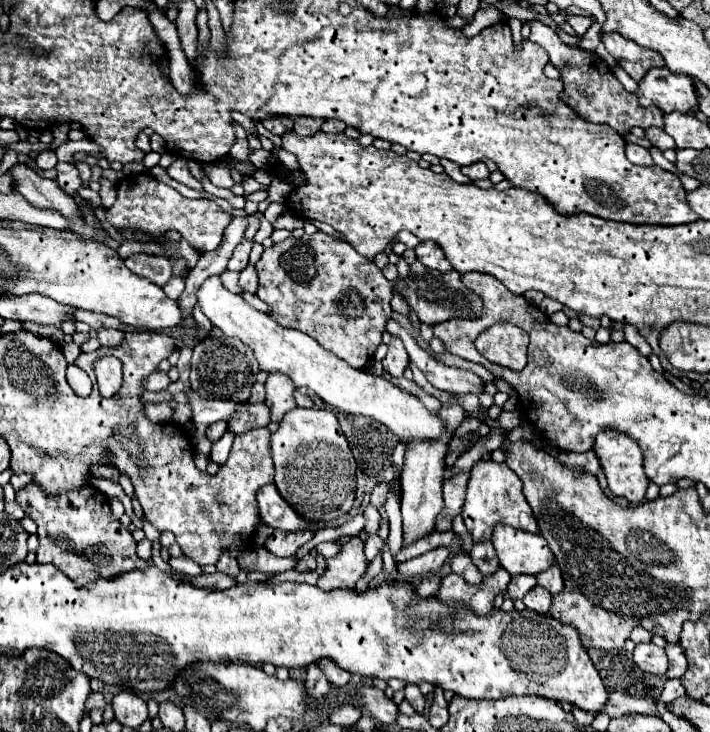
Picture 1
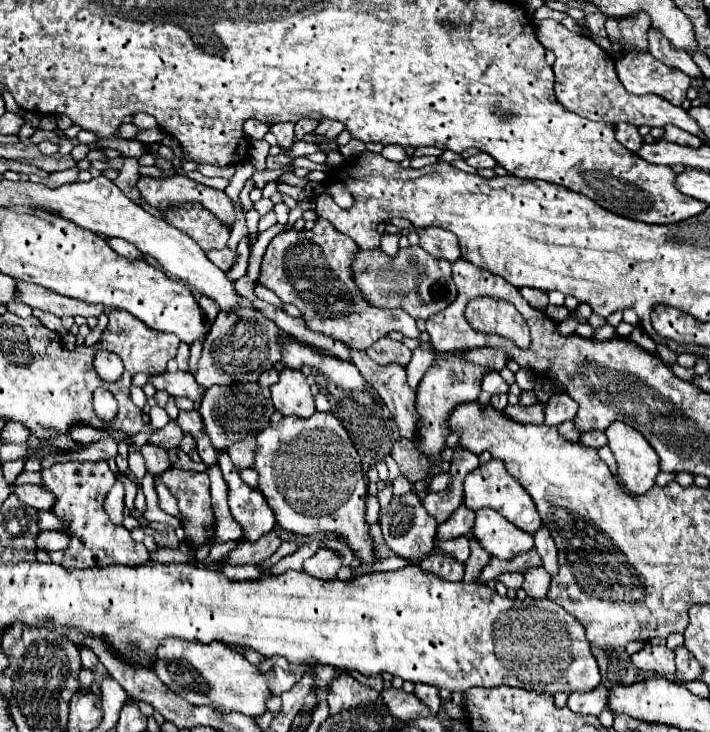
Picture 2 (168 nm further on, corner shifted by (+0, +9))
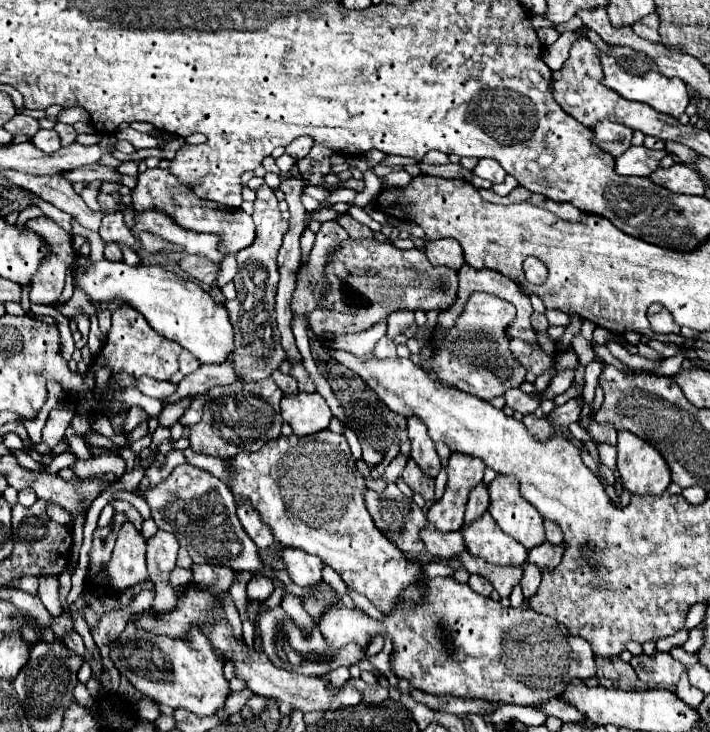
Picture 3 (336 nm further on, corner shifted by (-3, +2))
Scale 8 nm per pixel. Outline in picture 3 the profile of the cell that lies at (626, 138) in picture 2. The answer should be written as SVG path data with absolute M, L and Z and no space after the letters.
M603 119L603 123L595 123L591 131L595 135L595 145L613 157L623 155L631 147L633 131L629 127L623 127L621 123L611 123Z

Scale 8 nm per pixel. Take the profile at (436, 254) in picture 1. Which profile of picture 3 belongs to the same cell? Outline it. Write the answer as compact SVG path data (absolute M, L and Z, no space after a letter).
M437 239L429 241L425 247L425 255L433 265L445 265L459 271L465 265L463 249L455 239Z

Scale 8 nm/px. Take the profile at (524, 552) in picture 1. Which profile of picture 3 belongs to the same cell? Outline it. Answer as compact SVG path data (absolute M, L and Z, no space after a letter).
M489 513L467 523L463 529L467 551L493 565L523 565L527 549L499 529Z

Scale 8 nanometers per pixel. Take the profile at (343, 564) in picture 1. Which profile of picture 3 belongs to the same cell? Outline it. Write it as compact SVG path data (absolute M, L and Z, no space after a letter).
M283 547L281 559L285 561L285 571L293 583L305 587L321 581L321 565L323 561L315 555L307 555L305 551Z

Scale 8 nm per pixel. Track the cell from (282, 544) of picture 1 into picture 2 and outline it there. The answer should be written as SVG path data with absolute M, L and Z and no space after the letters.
M274 530L270 534L264 534L258 542L242 542L236 550L228 554L226 564L260 564L268 560L278 550L280 544L282 538Z

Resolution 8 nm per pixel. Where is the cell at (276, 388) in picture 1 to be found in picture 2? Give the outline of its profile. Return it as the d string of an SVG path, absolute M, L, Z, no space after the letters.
M284 368L280 372L280 380L270 386L270 392L274 406L282 416L296 414L300 418L308 418L316 412L310 386L300 370Z

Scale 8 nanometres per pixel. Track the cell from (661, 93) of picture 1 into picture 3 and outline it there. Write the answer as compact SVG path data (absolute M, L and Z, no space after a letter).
M609 45L609 53L597 51L601 65L603 65L603 85L617 91L623 99L629 101L639 101L647 103L659 113L679 117L685 113L685 107L689 105L689 93L687 87L681 79L665 77L657 71L657 65L643 53L633 51L631 47L619 47L619 45Z

